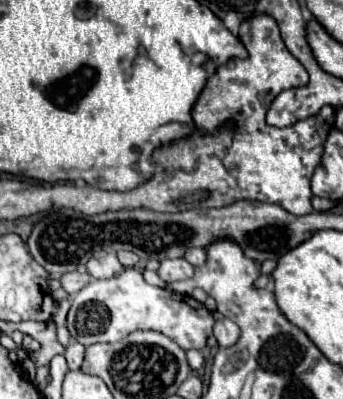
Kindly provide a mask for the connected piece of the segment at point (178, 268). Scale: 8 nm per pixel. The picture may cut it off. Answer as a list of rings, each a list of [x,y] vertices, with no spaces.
[[[165,259],[161,261],[157,273],[165,283],[173,283],[173,281],[189,279],[193,275],[193,265],[189,265],[185,259]]]

